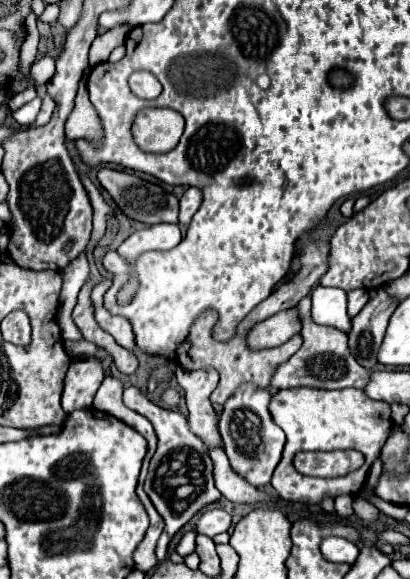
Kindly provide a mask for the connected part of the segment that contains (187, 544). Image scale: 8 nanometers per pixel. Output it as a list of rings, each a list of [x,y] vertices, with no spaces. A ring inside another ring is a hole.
[[[185,532],[183,534],[183,538],[179,540],[179,544],[177,544],[177,552],[181,554],[181,556],[187,556],[187,554],[191,554],[195,550],[195,532]]]

